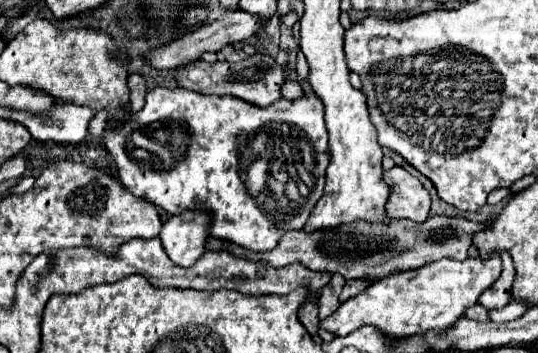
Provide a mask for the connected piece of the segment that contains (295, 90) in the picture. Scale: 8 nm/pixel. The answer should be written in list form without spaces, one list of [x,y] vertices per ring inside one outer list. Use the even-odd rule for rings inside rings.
[[[294,80],[284,82],[284,98],[296,100],[296,98],[302,98],[302,96],[304,96],[304,90],[302,90],[300,82],[294,82]]]

